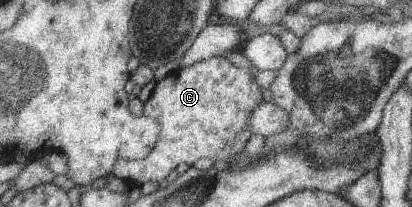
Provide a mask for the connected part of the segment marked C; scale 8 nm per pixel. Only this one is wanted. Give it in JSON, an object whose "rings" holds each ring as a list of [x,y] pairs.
{"rings":[[[211,57],[190,67],[176,69],[156,84],[149,99],[144,102],[142,115],[158,120],[160,124],[156,147],[147,158],[138,161],[119,159],[112,173],[136,189],[149,180],[161,182],[163,178],[170,179],[182,168],[191,167],[199,158],[211,158],[215,162],[231,159],[242,153],[247,146],[252,135],[249,122],[251,113],[263,102],[261,87],[255,81],[255,73],[233,65],[224,57]]]}

